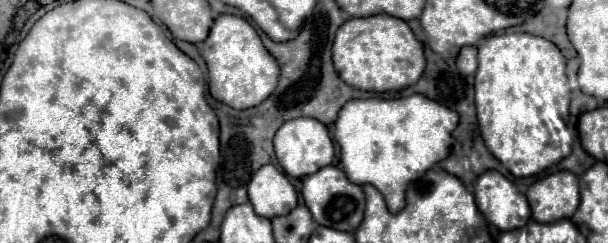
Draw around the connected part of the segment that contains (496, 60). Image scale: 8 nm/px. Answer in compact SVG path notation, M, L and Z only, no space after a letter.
M493 34L479 44L479 68L475 74L475 106L479 128L489 152L513 176L533 176L569 156L576 137L576 125L569 124L569 98L565 66L561 50L547 38L533 34Z

